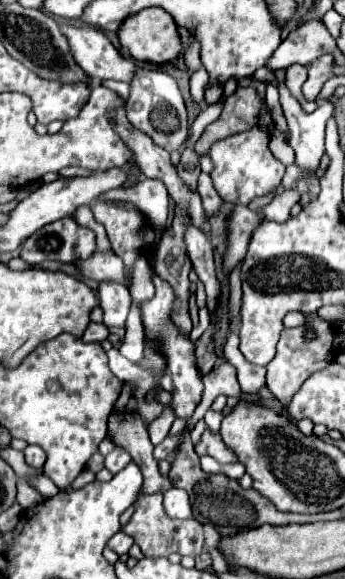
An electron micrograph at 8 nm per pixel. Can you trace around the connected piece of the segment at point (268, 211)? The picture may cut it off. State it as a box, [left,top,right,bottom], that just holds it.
[259,188,303,222]

